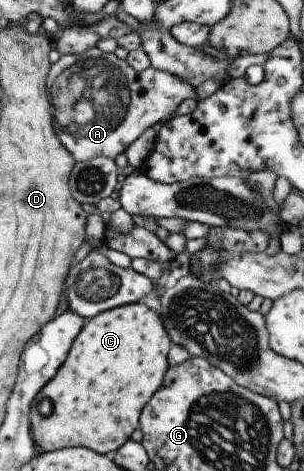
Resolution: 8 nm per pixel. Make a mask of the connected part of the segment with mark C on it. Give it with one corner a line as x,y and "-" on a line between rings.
142,303
92,316
80,328
54,377
31,401
29,428
37,451
88,448
110,455
118,449
139,427
141,409
161,386
171,344
158,314

